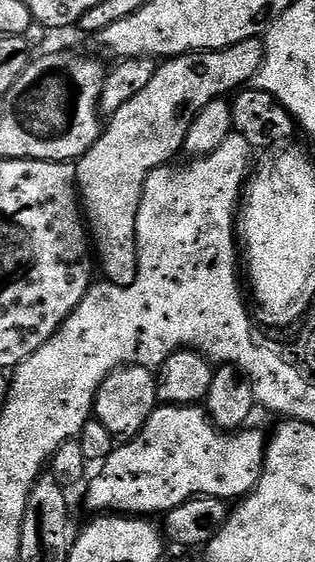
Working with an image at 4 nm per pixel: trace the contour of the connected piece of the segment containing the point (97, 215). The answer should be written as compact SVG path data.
M263 38L238 41L233 47L223 47L220 51L193 51L191 55L178 55L163 60L157 66L150 85L130 101L130 105L122 105L118 113L114 113L107 120L101 130L100 140L84 154L75 164L76 186L78 198L82 204L83 214L86 216L86 226L90 232L91 242L94 244L94 255L98 260L98 267L104 270L103 278L119 287L134 285L138 277L138 253L136 252L136 222L138 209L144 196L144 183L151 171L171 164L176 154L181 154L186 133L198 117L198 113L210 101L222 99L239 92L256 74L261 74L264 65Z

